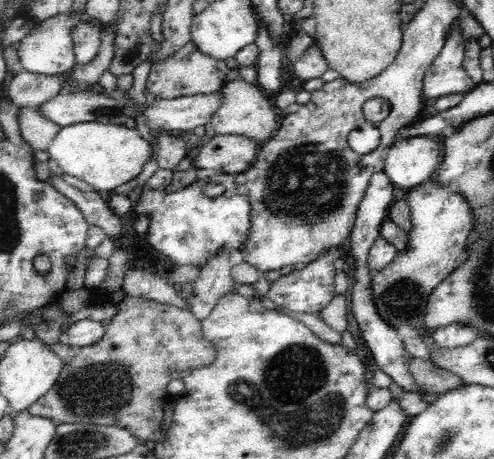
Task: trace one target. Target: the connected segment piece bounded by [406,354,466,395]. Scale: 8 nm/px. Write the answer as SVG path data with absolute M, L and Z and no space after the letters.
M407 354L406 359L408 359L408 367L410 367L414 381L418 383L418 387L426 392L439 395L466 385L460 376L443 370L436 363L432 364L430 359L422 360L409 356L409 354Z

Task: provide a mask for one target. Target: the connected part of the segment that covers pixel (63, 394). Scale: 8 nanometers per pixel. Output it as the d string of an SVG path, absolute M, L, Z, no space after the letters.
M124 295L118 311L105 326L102 338L96 344L79 348L78 354L64 364L56 384L44 393L27 410L31 415L54 419L62 423L88 423L116 426L126 429L141 443L147 440L163 441L167 431L162 431L164 404L167 402L166 387L171 382L172 372L208 366L216 358L216 349L204 337L201 320L189 310L170 304L147 300L141 296Z

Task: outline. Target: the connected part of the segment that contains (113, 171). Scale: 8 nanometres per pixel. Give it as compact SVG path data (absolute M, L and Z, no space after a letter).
M96 121L61 127L51 140L47 152L64 173L80 178L97 192L106 195L140 175L152 155L151 144L138 135L136 128Z

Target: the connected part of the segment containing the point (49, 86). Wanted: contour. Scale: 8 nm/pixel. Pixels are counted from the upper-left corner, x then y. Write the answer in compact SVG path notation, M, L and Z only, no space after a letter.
M27 71L13 76L9 98L16 107L40 107L63 90L60 75L33 74Z

